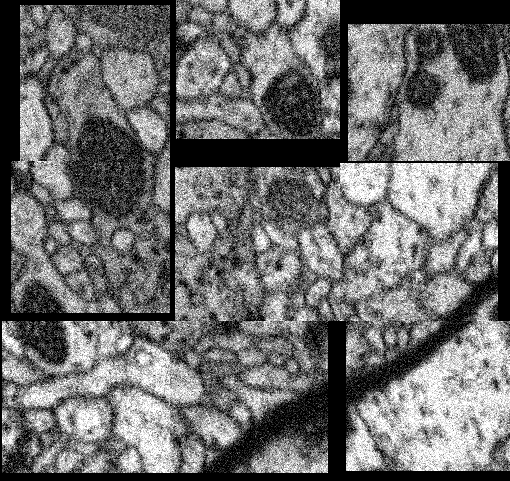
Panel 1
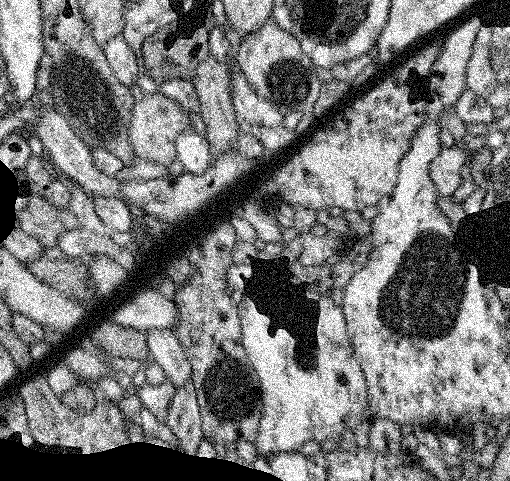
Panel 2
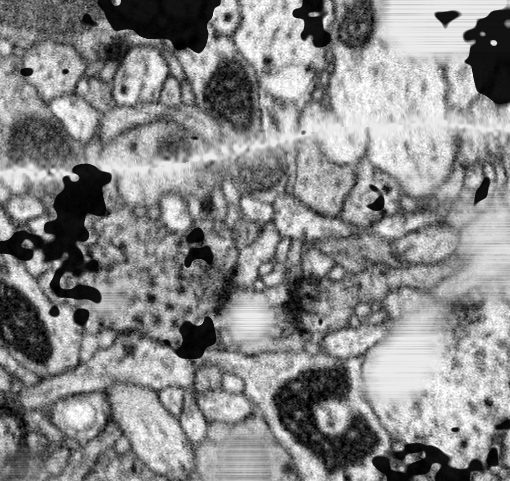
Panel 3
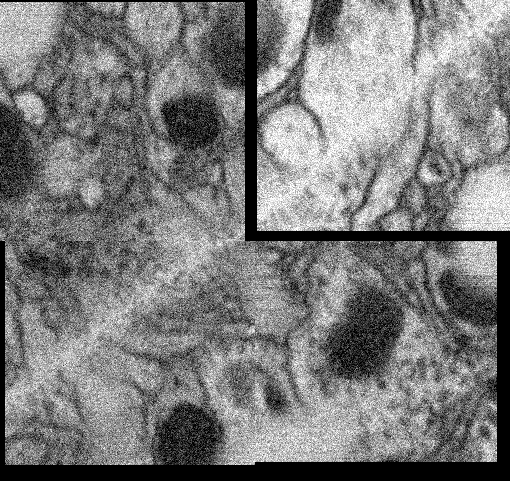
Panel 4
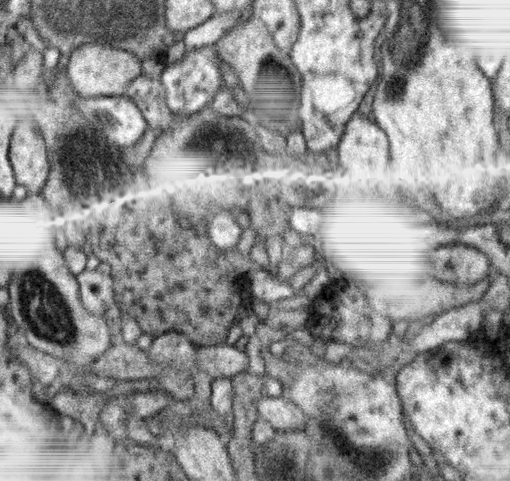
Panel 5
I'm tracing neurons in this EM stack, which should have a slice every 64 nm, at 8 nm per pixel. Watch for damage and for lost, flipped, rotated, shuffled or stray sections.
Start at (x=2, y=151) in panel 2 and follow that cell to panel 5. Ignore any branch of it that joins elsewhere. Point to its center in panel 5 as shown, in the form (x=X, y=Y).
(x=46, y=304)

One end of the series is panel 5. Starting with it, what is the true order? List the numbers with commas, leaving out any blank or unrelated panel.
5, 3, 1, 4, 2

